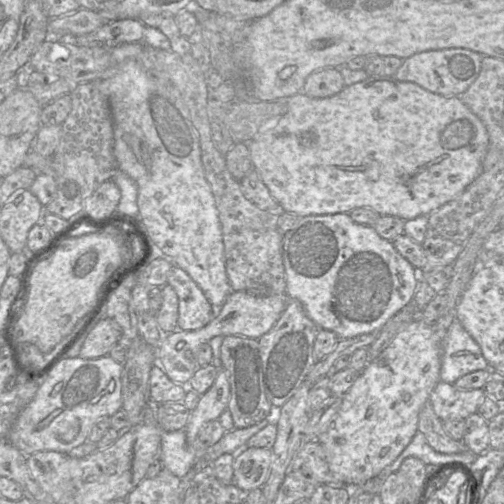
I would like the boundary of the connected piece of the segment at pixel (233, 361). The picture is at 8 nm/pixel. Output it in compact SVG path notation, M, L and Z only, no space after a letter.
M233 335L224 337L221 344L221 366L227 371L230 385L228 410L235 428L247 428L264 420L271 413L272 404L265 392L258 339Z

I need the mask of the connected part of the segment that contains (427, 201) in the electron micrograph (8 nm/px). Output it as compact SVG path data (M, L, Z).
M368 76L365 80L345 86L339 93L327 98L311 98L303 92L288 98L288 110L277 125L263 133L258 133L247 143L253 168L258 172L271 196L279 204L280 211L293 213L299 217L349 213L356 208L367 207L382 215L397 216L403 220L429 215L433 210L460 195L482 170L489 136L481 120L461 101L458 96L442 96L430 92L418 84L399 81L394 76Z

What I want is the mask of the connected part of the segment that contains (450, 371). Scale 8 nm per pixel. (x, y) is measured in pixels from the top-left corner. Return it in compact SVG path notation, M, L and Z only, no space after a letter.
M456 318L442 342L440 380L454 384L460 377L488 369L488 362L478 343Z

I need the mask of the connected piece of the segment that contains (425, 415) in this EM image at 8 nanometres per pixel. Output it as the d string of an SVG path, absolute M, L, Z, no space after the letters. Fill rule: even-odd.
M428 400L419 413L418 431L422 432L429 445L442 454L458 454L467 450L462 440L456 441L444 430L442 420L433 410Z

